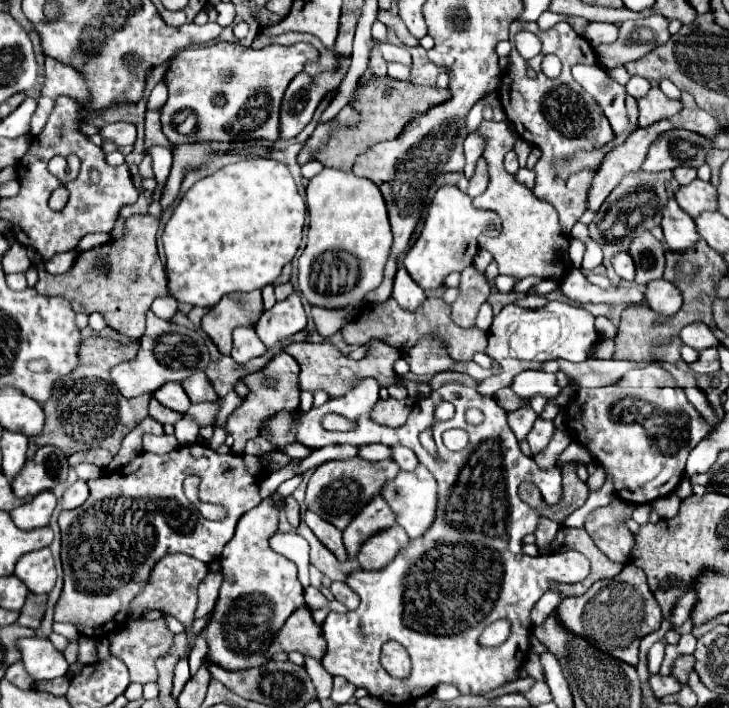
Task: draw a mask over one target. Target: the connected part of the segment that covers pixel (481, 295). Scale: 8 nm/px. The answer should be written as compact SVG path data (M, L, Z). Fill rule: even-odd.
M469 266L461 272L459 282L459 296L451 304L453 310L453 322L461 328L471 328L475 324L475 316L479 312L479 306L489 298L491 286L485 278L485 272L477 270L475 266Z

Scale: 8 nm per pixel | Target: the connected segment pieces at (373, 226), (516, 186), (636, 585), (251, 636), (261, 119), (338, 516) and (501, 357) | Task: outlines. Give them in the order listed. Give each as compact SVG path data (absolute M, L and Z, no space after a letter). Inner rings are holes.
M323 168L307 184L307 212L309 212L309 232L307 246L299 258L299 288L301 294L313 306L325 308L343 308L371 290L375 290L383 280L383 268L391 250L391 226L387 218L387 206L377 184L367 178L359 178L353 172L343 172L337 168ZM331 250L345 250L359 260L359 280L357 288L347 290L345 294L319 294L313 284L309 284L309 266L323 254Z
M483 120L477 128L477 132L485 138L483 158L487 160L489 168L489 186L487 190L473 198L473 204L477 208L493 210L503 220L503 230L497 238L481 238L479 248L493 254L495 262L499 264L501 274L509 274L515 278L527 278L527 276L539 276L547 280L561 282L567 272L571 270L569 260L569 238L561 234L557 212L551 204L539 200L533 196L533 192L527 186L521 186L515 176L507 174L503 170L503 156L513 148L519 134L513 130L509 122L493 122Z
M627 564L621 574L607 580L597 580L585 594L565 598L557 608L559 622L593 642L599 650L611 652L611 656L637 666L637 650L643 636L659 630L663 614L647 586L647 576L641 568Z
M267 498L259 506L249 510L249 514L241 516L235 536L229 540L229 544L221 554L223 584L221 584L219 600L213 610L213 618L205 628L205 636L209 640L209 658L225 670L239 670L239 668L251 668L253 664L265 664L269 658L265 658L263 654L269 648L271 638L285 624L289 614L293 614L293 610L305 606L303 586L297 580L297 566L285 556L273 552L269 546L269 538L275 532L277 532L277 510Z
M219 42L181 50L165 74L169 100L161 108L161 126L171 144L203 142L251 142L277 140L277 114L289 82L303 72L305 64L317 62L319 50L311 44L279 46L261 50L241 44ZM223 70L233 70L229 82L221 80Z
M361 456L349 458L349 460L329 460L315 468L311 474L311 480L307 484L307 496L305 504L311 512L319 514L323 520L331 522L339 530L345 530L349 520L371 500L371 496L377 496L381 492L381 486L399 474L399 466L393 460L381 460L381 462L369 462Z
M549 302L539 310L519 308L517 304L507 304L489 328L487 356L497 364L497 372L477 384L477 392L483 396L495 396L497 390L509 386L515 374L523 370L541 370L549 360L587 360L587 350L599 342L595 330L595 318L581 306L569 306L565 302Z

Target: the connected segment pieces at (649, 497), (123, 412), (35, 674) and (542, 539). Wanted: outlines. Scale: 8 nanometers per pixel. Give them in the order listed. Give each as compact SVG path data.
M657 364L631 370L613 386L577 388L575 396L565 406L565 426L573 440L587 448L591 458L611 476L615 494L629 504L649 504L655 498L671 494L683 478L687 456L709 434L703 416L689 404L685 392L675 386L669 372L661 370Z
M97 336L81 342L81 348L77 352L79 356L77 368L55 382L51 398L43 404L45 412L43 432L29 438L27 460L31 460L37 448L45 444L57 446L65 456L93 448L105 448L113 456L119 452L121 440L147 416L147 404L151 396L137 396L129 400L123 398L119 390L109 386L109 370L119 362L135 358L137 346L139 346L137 342L119 344Z
M19 638L17 650L21 652L21 662L33 680L53 680L67 674L69 664L49 638Z
M539 518L539 522L537 522L537 530L535 530L535 538L537 538L537 546L547 546L553 538L555 538L555 534L557 534L557 530L561 528L561 524L557 524L557 522L553 522L553 520L549 520L549 518Z

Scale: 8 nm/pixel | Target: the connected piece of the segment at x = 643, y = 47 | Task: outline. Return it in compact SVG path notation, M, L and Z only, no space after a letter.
M651 14L649 18L629 20L619 26L619 38L613 44L601 44L595 48L599 64L605 68L623 66L631 60L639 60L653 48L669 40L669 20L661 14Z

